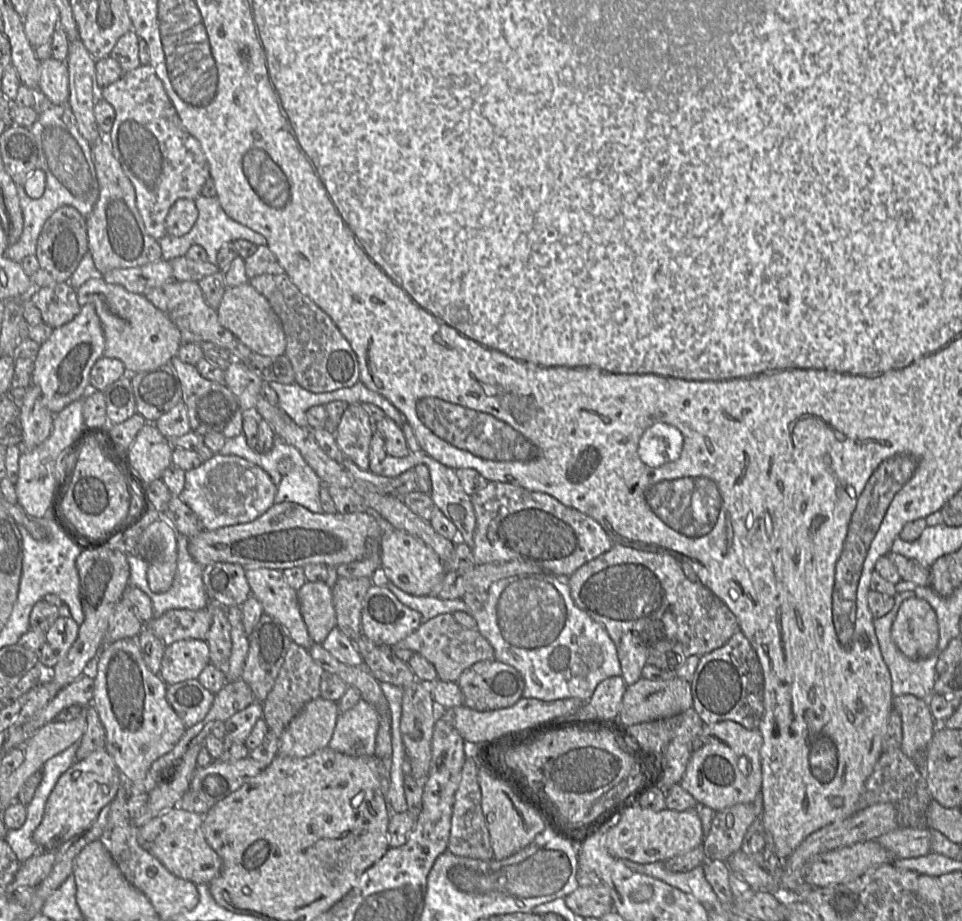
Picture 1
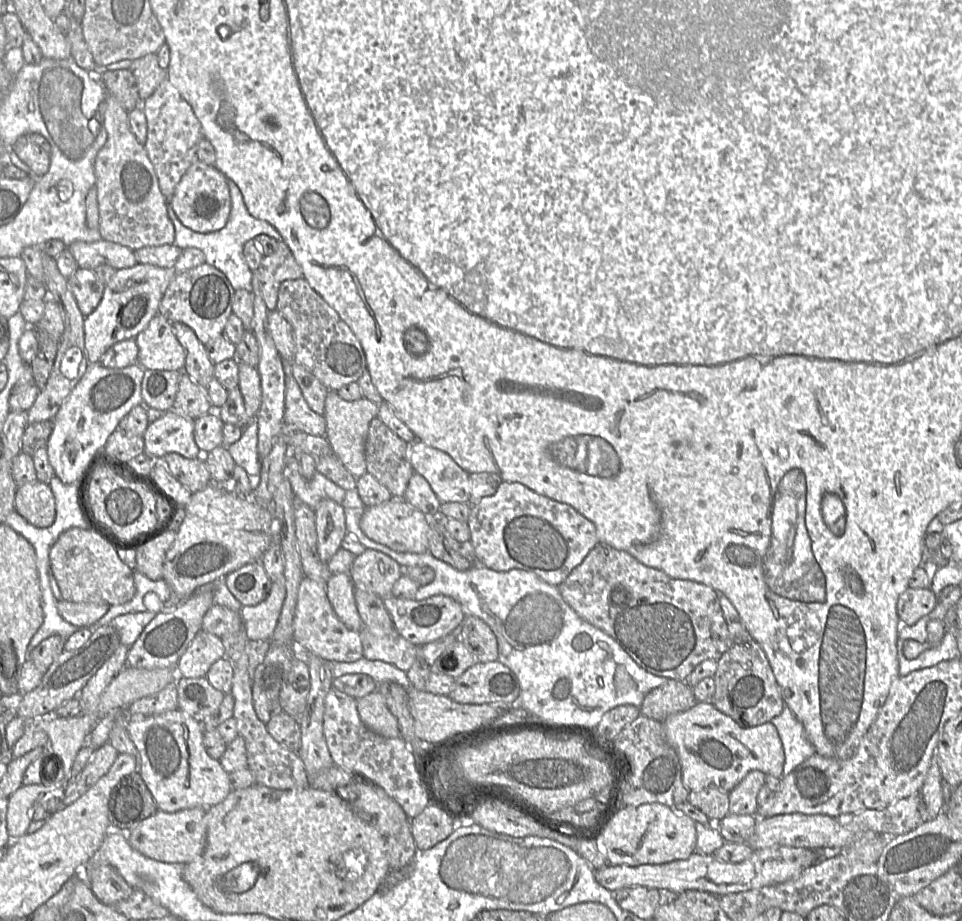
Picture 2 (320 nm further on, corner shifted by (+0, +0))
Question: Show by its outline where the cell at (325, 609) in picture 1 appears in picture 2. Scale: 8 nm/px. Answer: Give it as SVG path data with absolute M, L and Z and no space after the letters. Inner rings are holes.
M332 574L325 587L328 600L338 618L348 629L360 631L363 626L356 606L355 587L349 575Z

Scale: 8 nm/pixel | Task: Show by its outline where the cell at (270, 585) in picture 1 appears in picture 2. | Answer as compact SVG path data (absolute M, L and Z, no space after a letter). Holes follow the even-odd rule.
M304 577L299 585L297 605L293 620L293 643L300 649L299 653L312 654L330 662L355 662L363 658L360 631L348 629L338 618L326 594L325 583L319 583Z

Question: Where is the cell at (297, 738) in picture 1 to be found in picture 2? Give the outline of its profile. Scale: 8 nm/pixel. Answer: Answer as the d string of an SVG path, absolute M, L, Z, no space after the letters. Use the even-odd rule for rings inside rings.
M192 808L174 813L158 810L127 831L126 837L131 846L146 857L164 863L188 864L206 847L206 809Z

